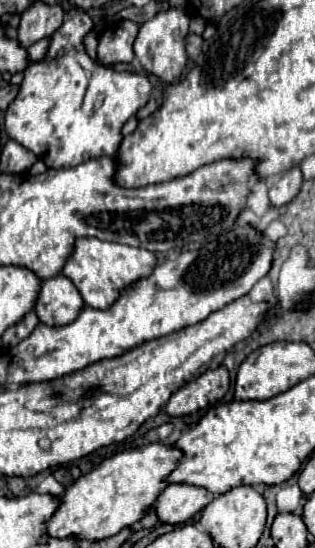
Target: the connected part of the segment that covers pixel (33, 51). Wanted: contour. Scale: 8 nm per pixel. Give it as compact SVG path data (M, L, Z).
M44 37L44 39L40 39L40 41L36 42L36 45L31 45L27 49L30 64L44 58L46 51L48 51L48 45L50 45L50 39Z

